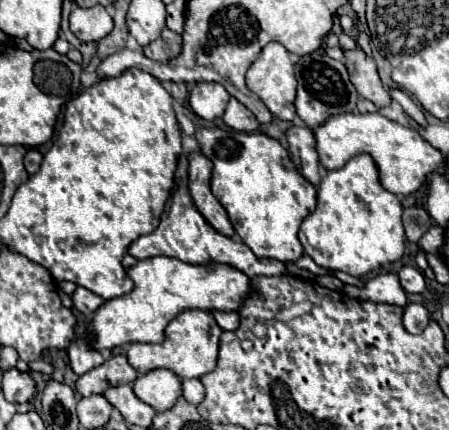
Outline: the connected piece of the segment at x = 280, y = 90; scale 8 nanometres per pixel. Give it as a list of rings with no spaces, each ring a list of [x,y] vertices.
[[[279,42],[267,44],[261,50],[259,58],[247,70],[247,88],[255,92],[263,100],[263,104],[281,120],[295,118],[295,86],[297,86],[297,80],[293,72],[293,62],[289,58],[289,52]]]

